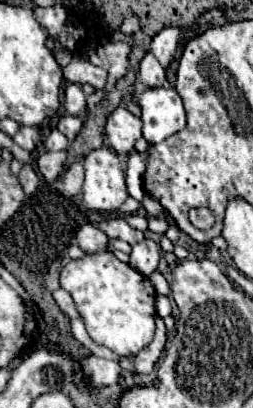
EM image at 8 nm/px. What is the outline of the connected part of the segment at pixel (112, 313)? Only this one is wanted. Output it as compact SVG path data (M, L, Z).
M111 251L69 261L61 271L61 287L71 293L95 343L125 357L139 353L151 343L155 331L155 287L145 275L119 261Z

